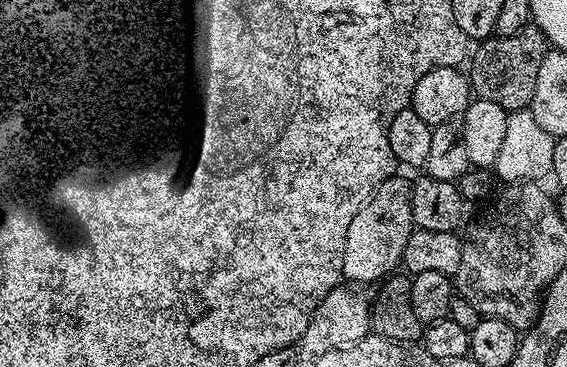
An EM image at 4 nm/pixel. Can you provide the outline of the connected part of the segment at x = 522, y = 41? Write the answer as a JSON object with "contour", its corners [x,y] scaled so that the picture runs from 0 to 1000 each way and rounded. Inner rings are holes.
{"contour":[[[942,65],[905,87],[905,98],[868,98],[850,106],[829,150],[827,221],[838,267],[869,272],[896,305],[928,300],[940,272],[940,237],[947,232],[947,193],[963,153],[968,117]]]}

